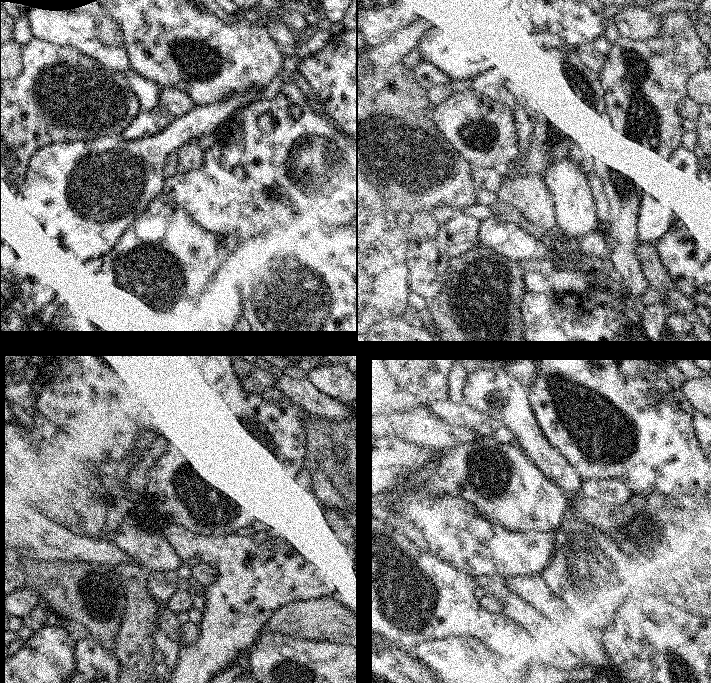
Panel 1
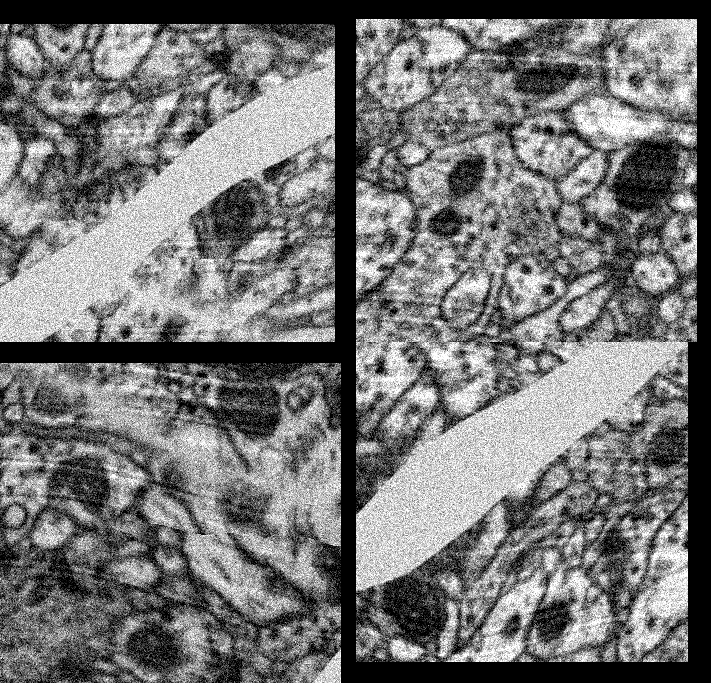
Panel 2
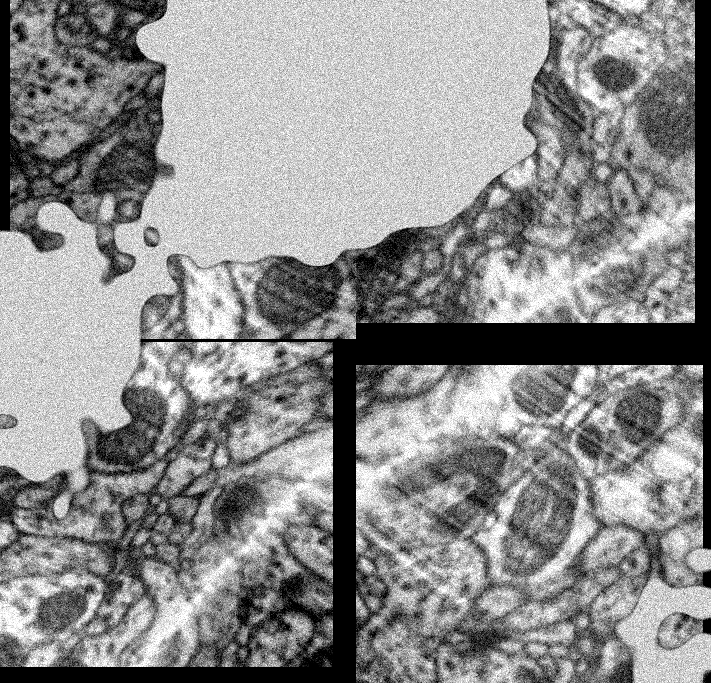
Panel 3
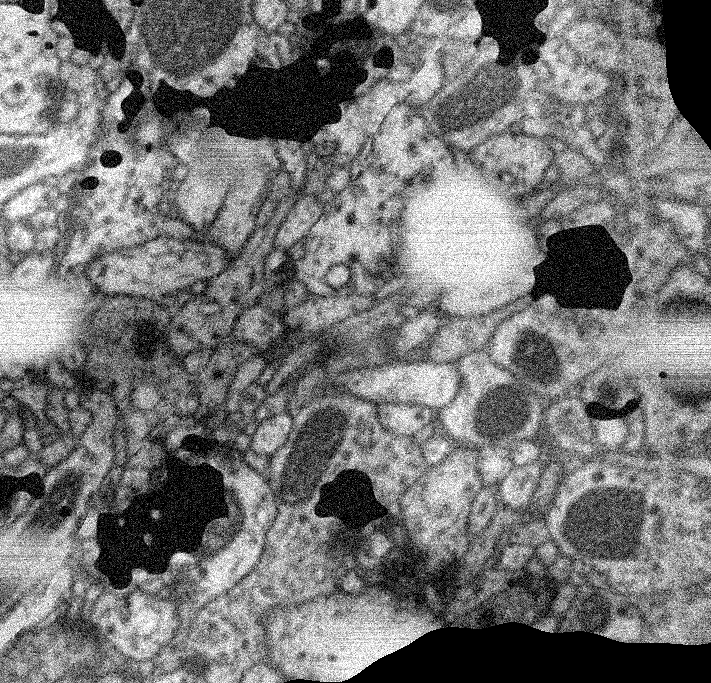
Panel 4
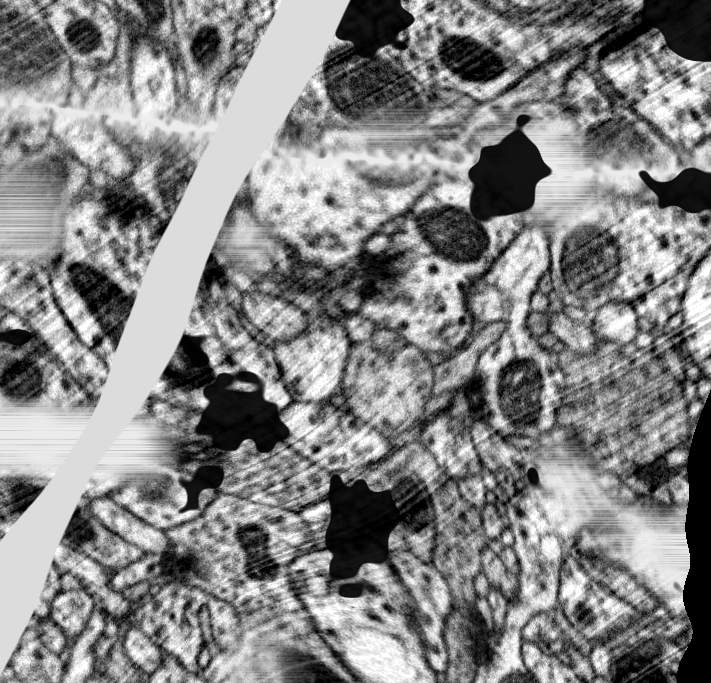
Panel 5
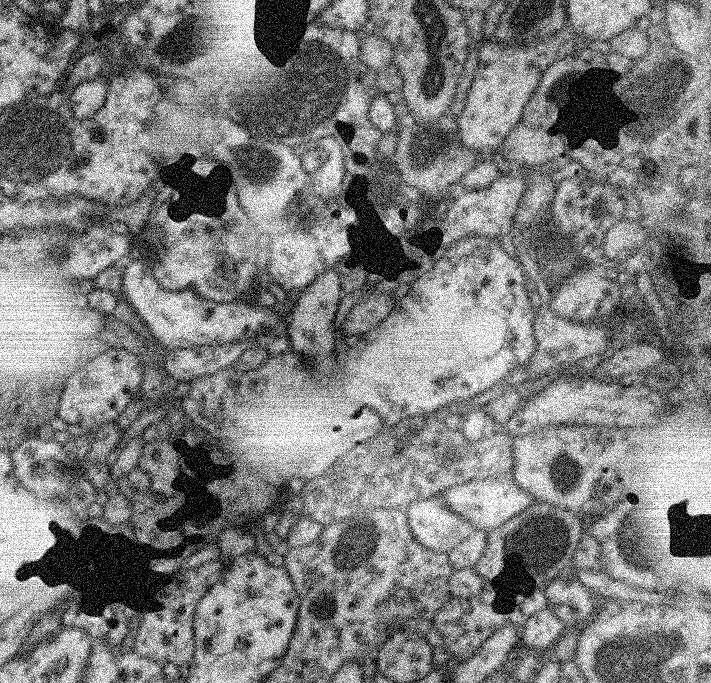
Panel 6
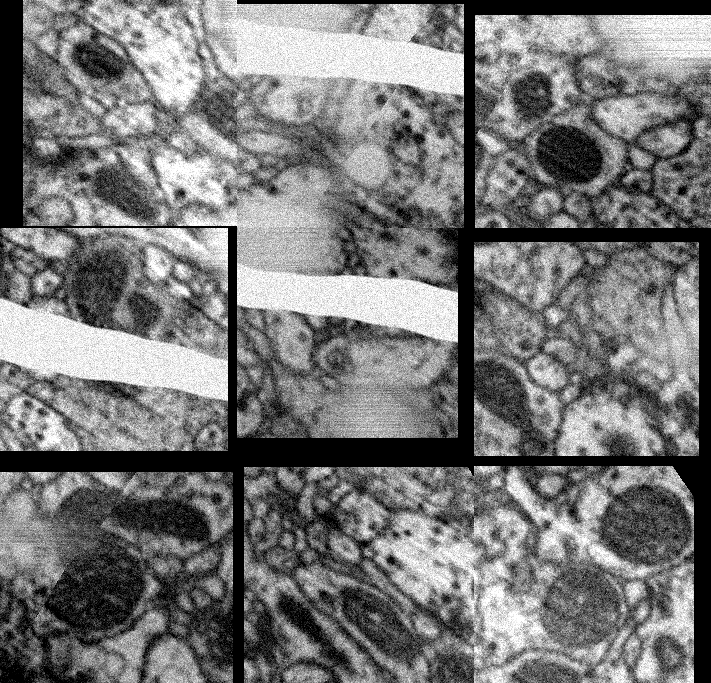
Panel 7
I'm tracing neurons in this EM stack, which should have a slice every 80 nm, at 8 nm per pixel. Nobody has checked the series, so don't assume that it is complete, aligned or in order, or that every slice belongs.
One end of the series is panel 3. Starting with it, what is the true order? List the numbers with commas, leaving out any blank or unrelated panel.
3, 1, 5, 2, 6, 7, 4

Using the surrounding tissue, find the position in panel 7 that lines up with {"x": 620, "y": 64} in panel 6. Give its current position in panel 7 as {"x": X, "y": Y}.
{"x": 48, "y": 37}

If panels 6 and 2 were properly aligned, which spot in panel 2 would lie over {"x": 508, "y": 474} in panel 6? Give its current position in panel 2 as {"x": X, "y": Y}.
{"x": 612, "y": 95}

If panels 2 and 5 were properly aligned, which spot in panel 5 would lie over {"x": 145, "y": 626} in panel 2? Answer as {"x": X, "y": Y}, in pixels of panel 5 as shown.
{"x": 536, "y": 372}

